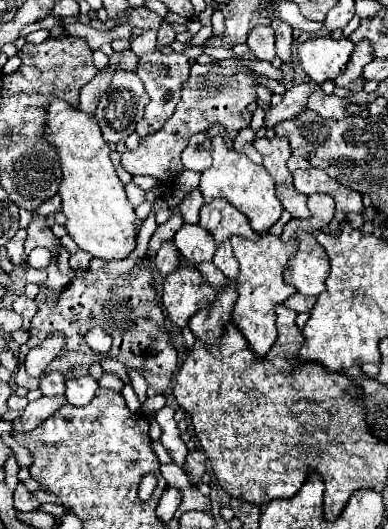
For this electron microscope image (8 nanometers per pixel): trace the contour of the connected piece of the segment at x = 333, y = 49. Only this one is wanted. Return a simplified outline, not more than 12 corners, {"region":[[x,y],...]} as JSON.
{"region":[[316,37],[298,45],[306,75],[322,85],[344,73],[354,43]]}

